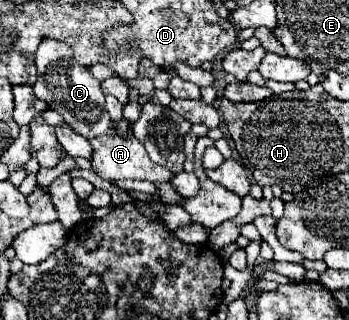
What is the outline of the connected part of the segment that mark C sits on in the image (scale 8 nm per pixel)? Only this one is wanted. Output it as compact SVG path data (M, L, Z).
M44 38L36 50L36 70L38 80L32 86L34 94L48 102L50 110L56 110L64 120L84 138L96 138L110 130L112 120L108 118L108 110L104 106L104 94L100 90L100 80L96 80L88 68L78 66L74 60L72 48L64 42L56 42L54 38Z

